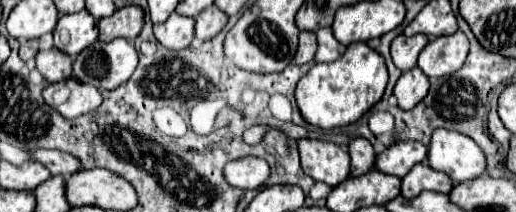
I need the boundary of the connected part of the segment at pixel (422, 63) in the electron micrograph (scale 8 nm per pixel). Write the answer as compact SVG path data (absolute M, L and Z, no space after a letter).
M457 31L453 35L437 37L431 43L427 43L419 55L419 67L429 79L451 75L457 69L461 69L467 53L469 41L463 35L463 31Z

